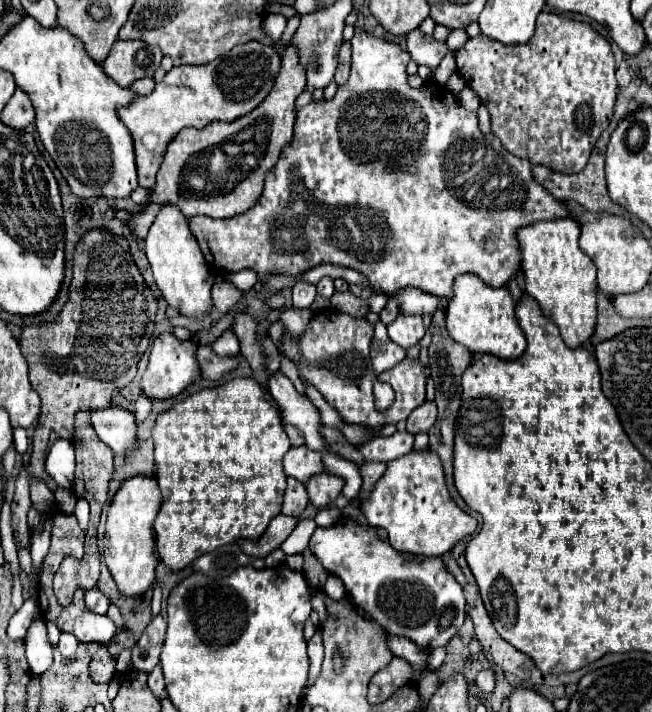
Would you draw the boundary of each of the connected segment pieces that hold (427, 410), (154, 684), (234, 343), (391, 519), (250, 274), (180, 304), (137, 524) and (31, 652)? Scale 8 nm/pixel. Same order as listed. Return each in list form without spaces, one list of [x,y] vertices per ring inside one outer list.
[[[424,402],[418,406],[406,420],[406,430],[412,434],[418,432],[428,432],[430,426],[436,422],[436,404],[434,402]]]
[[[156,666],[150,674],[148,674],[148,688],[156,694],[156,696],[162,696],[164,692],[164,678],[162,678],[162,668]]]
[[[224,330],[222,336],[216,338],[216,342],[212,344],[212,348],[214,348],[214,352],[218,356],[234,356],[234,354],[240,352],[238,338],[236,338],[236,334],[232,330]]]
[[[412,450],[410,454],[388,462],[388,468],[374,486],[370,500],[360,508],[374,528],[386,528],[392,548],[416,556],[442,556],[452,550],[456,542],[470,536],[478,522],[456,506],[450,498],[444,470],[436,452]]]
[[[250,269],[242,270],[240,272],[226,272],[222,277],[227,281],[232,282],[239,290],[245,292],[252,290],[259,281],[257,274]]]
[[[166,202],[162,204],[156,220],[150,226],[150,232],[144,240],[144,252],[150,262],[154,280],[164,296],[164,300],[170,306],[176,306],[180,314],[184,316],[206,316],[210,312],[212,300],[210,300],[210,290],[214,284],[214,272],[210,266],[206,266],[204,256],[198,248],[198,242],[194,240],[188,220],[182,216],[182,212]]]
[[[136,474],[124,480],[108,506],[106,534],[104,534],[104,558],[110,574],[114,576],[118,588],[126,596],[142,596],[150,584],[154,584],[154,574],[158,566],[158,556],[154,552],[152,524],[160,510],[162,496],[154,476]]]
[[[36,620],[30,626],[30,630],[28,630],[26,638],[24,638],[24,644],[26,644],[26,658],[28,658],[32,674],[46,672],[50,668],[50,664],[52,664],[54,648],[50,646],[50,642],[46,638],[44,620]]]

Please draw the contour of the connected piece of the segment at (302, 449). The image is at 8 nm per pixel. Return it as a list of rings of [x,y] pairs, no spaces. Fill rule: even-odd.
[[[292,446],[284,456],[284,472],[300,482],[306,482],[310,476],[320,474],[322,470],[322,456],[318,452],[310,452],[306,446]]]

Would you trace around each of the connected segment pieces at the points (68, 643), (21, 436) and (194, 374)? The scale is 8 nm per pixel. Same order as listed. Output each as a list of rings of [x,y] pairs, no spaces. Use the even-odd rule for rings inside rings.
[[[62,632],[62,634],[60,634],[60,642],[58,642],[60,654],[62,654],[62,656],[72,656],[72,654],[76,652],[76,648],[78,648],[78,640],[76,640],[72,634]]]
[[[20,427],[14,428],[13,443],[18,453],[24,454],[27,452],[29,448],[29,442],[26,430],[22,430]]]
[[[162,332],[160,336],[156,336],[152,344],[148,368],[140,382],[142,392],[150,400],[168,400],[178,396],[184,388],[188,388],[198,378],[200,378],[200,372],[198,372],[198,360],[196,360],[196,342],[192,340],[180,342],[172,332]]]

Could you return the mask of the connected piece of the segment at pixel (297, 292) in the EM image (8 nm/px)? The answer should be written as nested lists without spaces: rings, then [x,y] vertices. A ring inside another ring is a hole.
[[[298,280],[292,286],[292,302],[296,308],[310,308],[314,302],[314,296],[316,296],[316,286],[310,282]]]

